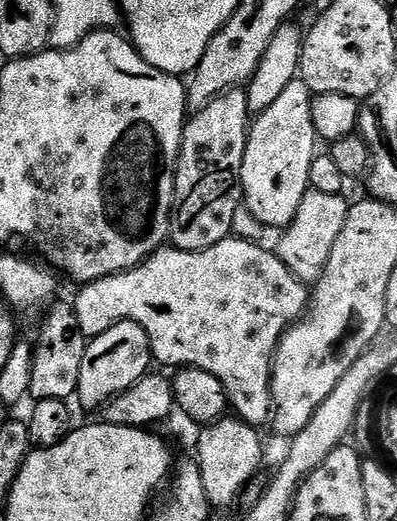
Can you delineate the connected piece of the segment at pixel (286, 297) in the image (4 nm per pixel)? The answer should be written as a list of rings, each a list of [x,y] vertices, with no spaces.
[[[237,237],[220,241],[203,251],[182,251],[167,245],[138,267],[97,279],[77,290],[78,296],[73,296],[72,302],[87,340],[118,323],[138,323],[148,333],[150,350],[157,362],[159,359],[173,369],[199,367],[212,373],[212,377],[224,385],[237,418],[259,429],[271,422],[275,406],[270,378],[278,343],[291,323],[297,323],[305,315],[311,296],[307,284],[299,281],[273,250]]]

